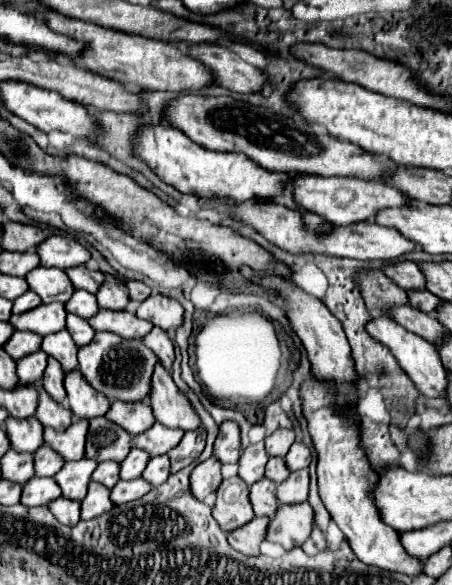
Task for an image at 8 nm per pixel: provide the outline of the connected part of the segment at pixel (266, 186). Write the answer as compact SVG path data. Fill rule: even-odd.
M144 126L144 132L140 132L136 142L136 154L148 162L148 166L156 172L160 180L174 186L178 192L194 194L198 198L228 198L230 204L242 204L242 202L260 202L260 204L280 204L288 210L296 210L302 216L304 226L310 232L324 234L332 230L334 224L324 220L322 216L302 208L294 200L294 180L290 174L278 174L268 172L244 154L234 152L214 152L208 150L184 136L184 132L168 126Z

